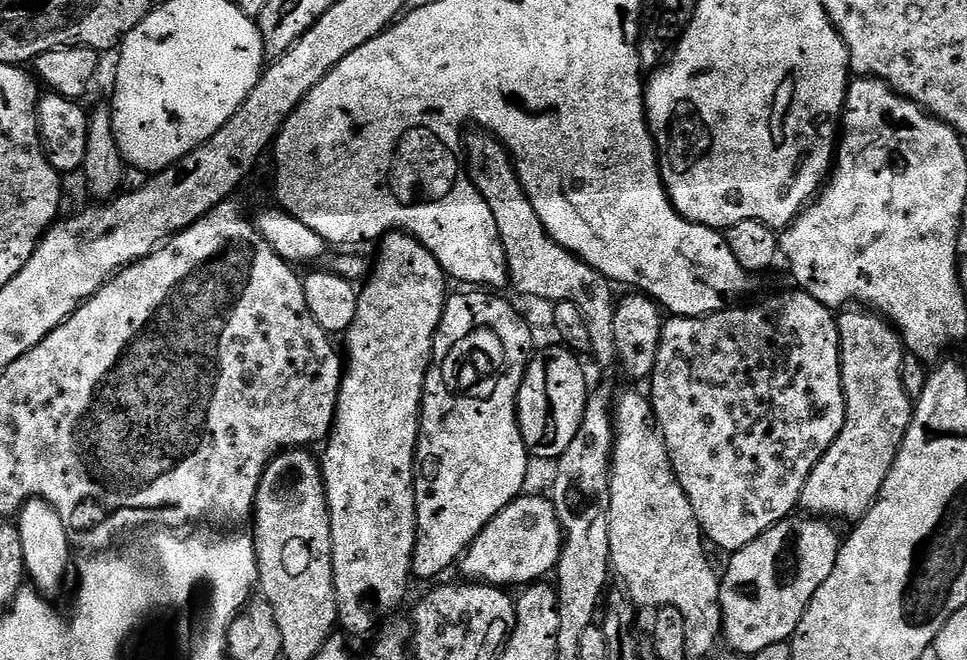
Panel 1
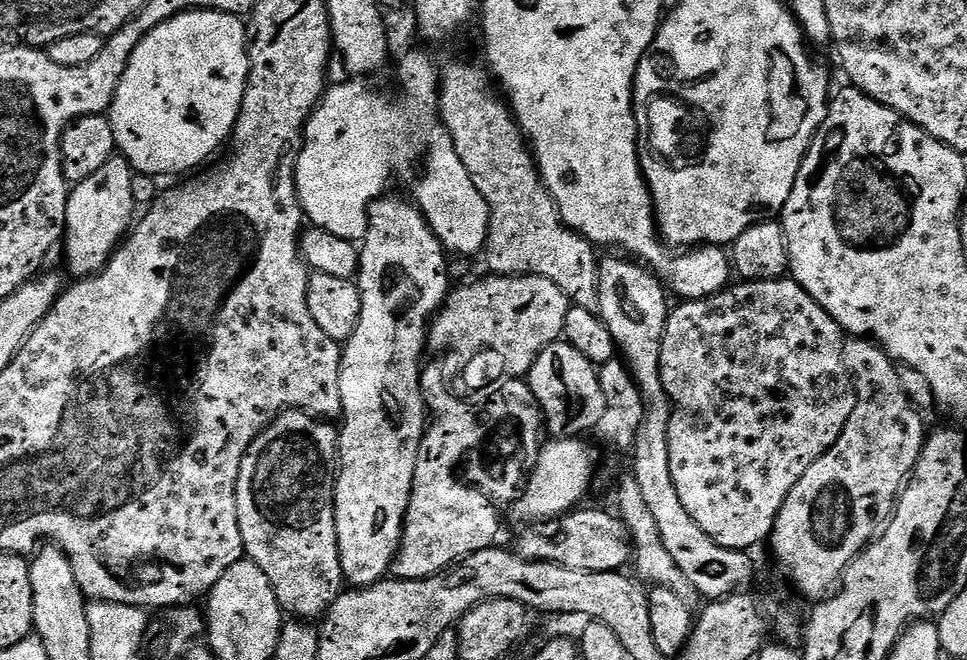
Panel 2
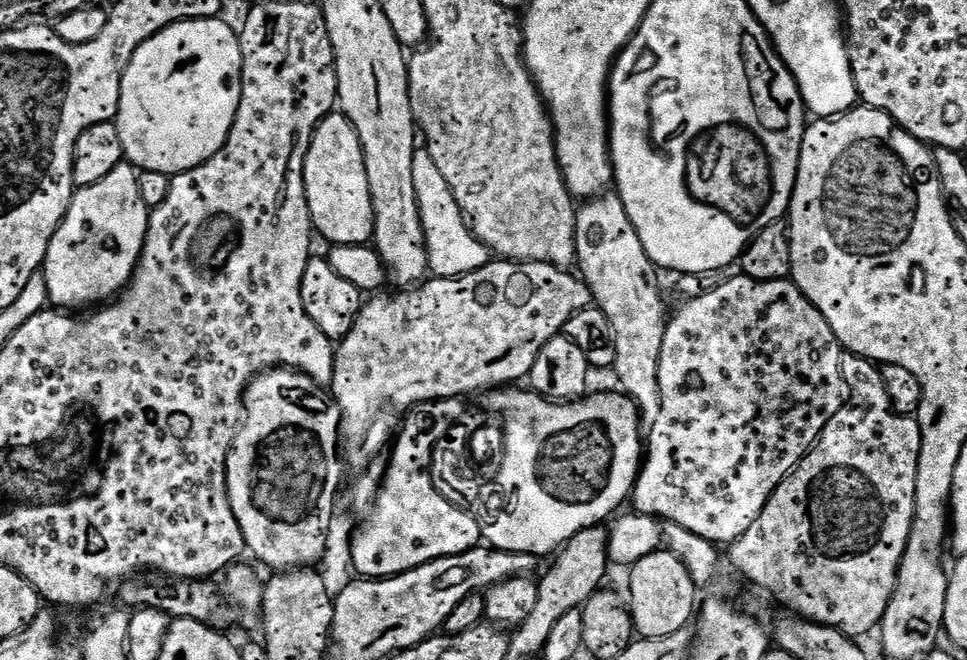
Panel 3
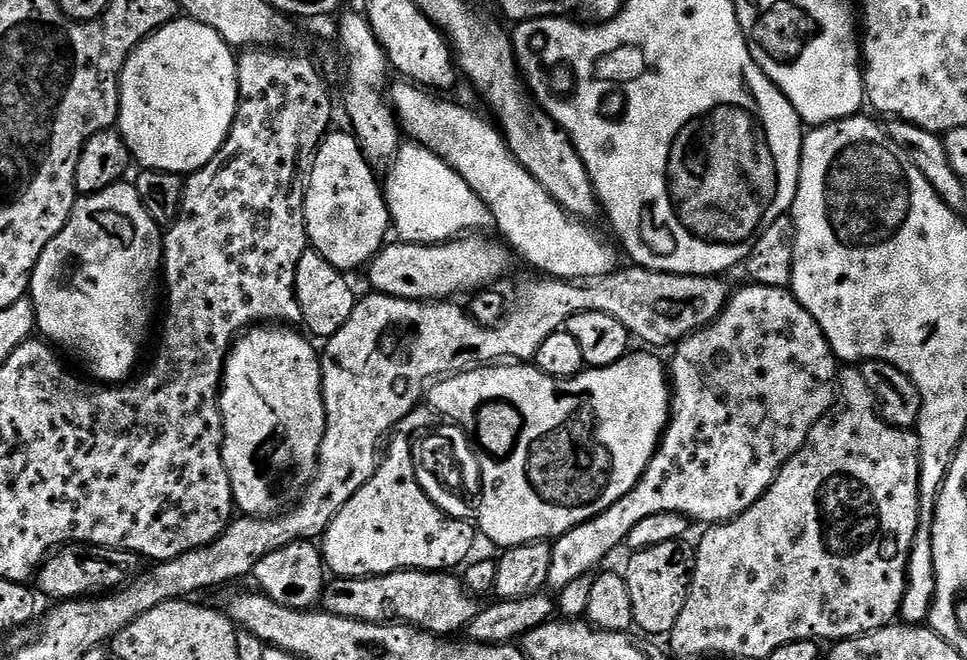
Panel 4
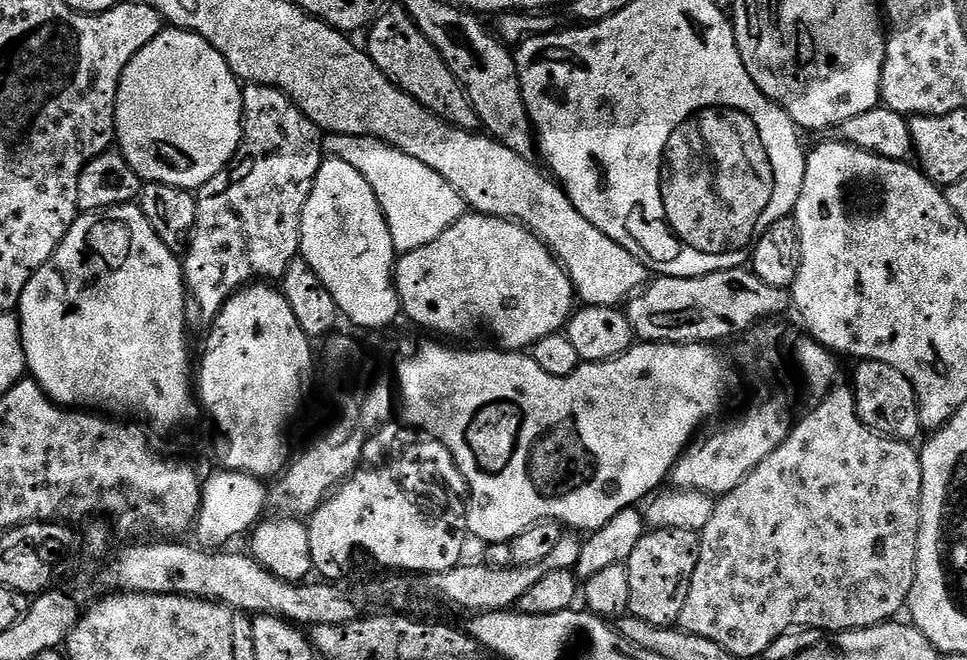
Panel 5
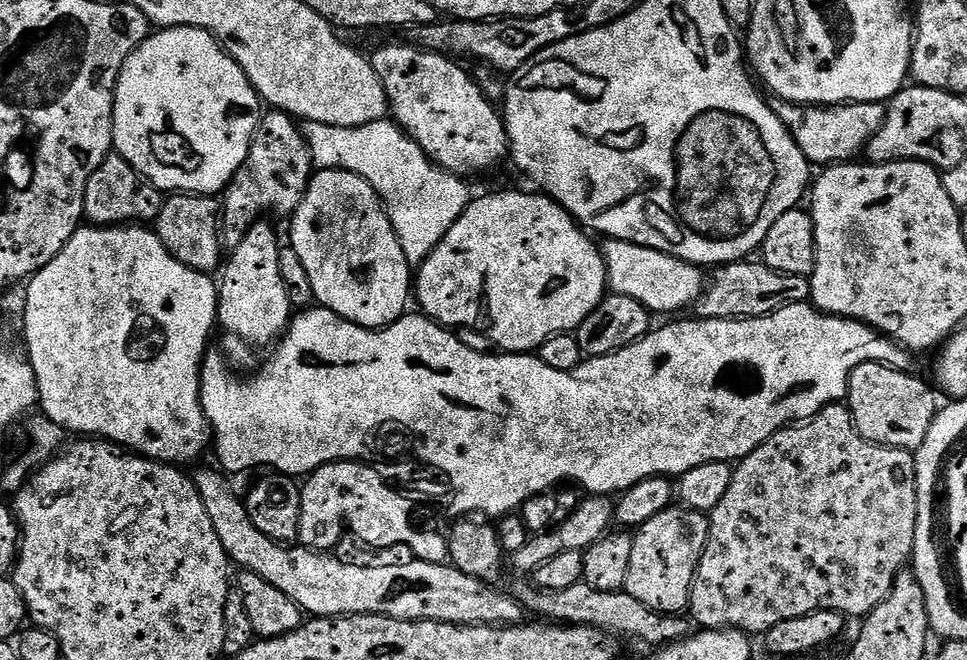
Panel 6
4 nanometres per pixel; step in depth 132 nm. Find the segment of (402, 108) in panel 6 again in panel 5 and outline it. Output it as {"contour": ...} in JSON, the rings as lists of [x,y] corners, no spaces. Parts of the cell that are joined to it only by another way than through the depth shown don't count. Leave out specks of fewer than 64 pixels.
{"contour":[[[388,10],[377,16],[367,29],[366,51],[370,59],[399,88],[404,92],[409,92],[418,102],[422,102],[422,106],[426,106],[432,112],[437,112],[443,120],[449,120],[451,124],[456,124],[459,128],[475,129],[478,124],[476,111],[473,110],[472,103],[468,101],[463,86],[456,81],[456,75],[440,57],[440,51],[428,41],[426,34],[412,21],[407,12],[392,11]]]}

